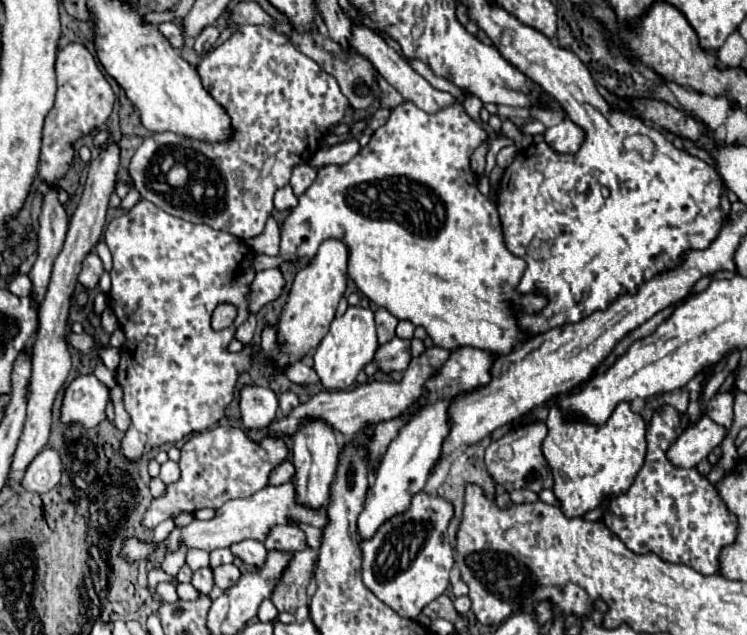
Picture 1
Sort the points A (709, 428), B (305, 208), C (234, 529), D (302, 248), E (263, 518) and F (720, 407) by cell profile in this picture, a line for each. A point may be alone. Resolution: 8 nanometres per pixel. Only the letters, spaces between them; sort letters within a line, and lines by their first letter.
A
B D
C E
F

